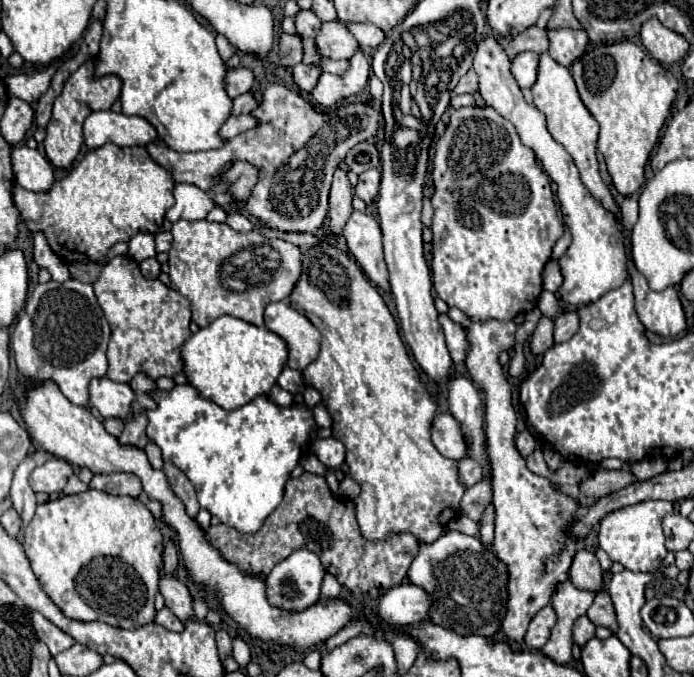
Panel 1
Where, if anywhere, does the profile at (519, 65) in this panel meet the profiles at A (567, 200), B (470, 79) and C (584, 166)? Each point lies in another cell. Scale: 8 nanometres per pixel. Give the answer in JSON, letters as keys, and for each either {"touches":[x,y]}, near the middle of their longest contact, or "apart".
{"A":{"touches":[513,76]},"B":"apart","C":{"touches":[536,71]}}

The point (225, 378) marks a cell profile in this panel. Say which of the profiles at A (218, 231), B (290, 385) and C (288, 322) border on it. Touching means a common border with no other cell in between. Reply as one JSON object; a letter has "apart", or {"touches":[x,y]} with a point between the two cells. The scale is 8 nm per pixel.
{"A":{"touches":[234,317]},"B":{"touches":[280,372]},"C":{"touches":[282,339]}}

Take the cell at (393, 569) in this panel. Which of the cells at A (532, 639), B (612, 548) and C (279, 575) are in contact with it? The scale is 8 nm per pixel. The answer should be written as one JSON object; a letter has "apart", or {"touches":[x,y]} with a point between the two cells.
{"A":"apart","B":"apart","C":{"touches":[297,549]}}

